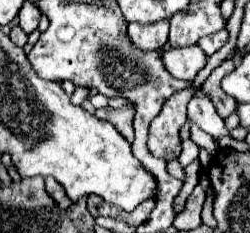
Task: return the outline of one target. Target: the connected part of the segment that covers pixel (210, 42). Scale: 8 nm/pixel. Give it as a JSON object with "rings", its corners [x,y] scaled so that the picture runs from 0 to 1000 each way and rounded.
{"rings":[[[892,124],[892,133],[860,142],[860,150],[828,150],[828,159],[796,167],[796,202],[804,202],[828,236],[852,236],[860,219],[876,219],[876,210],[908,185],[908,167],[916,167],[916,142],[908,142],[908,124]]]}

